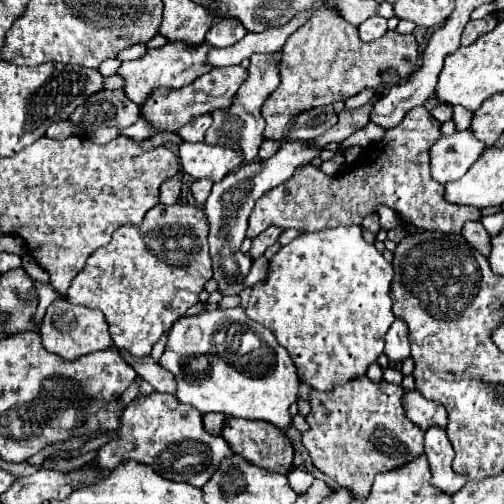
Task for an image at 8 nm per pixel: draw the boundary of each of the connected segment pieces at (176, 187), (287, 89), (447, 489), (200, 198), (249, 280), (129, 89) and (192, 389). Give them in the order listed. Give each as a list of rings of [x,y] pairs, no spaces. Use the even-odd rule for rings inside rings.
[[[178,175],[173,180],[169,180],[169,184],[161,186],[161,202],[163,204],[175,204],[179,200],[181,193],[181,181]]]
[[[327,4],[317,10],[305,26],[301,26],[281,50],[281,84],[261,106],[261,116],[265,118],[265,140],[283,142],[287,128],[293,118],[317,106],[333,104],[337,100],[359,94],[363,88],[381,88],[381,72],[393,68],[399,72],[401,80],[407,80],[417,64],[417,42],[415,36],[403,36],[389,30],[381,40],[361,42],[357,28],[347,24],[335,10]]]
[[[429,428],[425,432],[425,456],[431,464],[431,484],[445,494],[455,494],[467,482],[465,476],[453,472],[453,448],[447,434],[441,428]]]
[[[195,180],[191,184],[191,194],[197,200],[197,206],[205,204],[205,200],[207,200],[207,196],[211,192],[211,186],[213,186],[213,180]]]
[[[265,256],[257,258],[251,266],[251,272],[245,278],[245,286],[255,286],[257,282],[261,282],[267,276],[267,268],[269,268],[269,260]]]
[[[167,42],[163,48],[147,50],[147,54],[141,56],[139,60],[123,62],[121,68],[117,70],[117,74],[125,80],[125,84],[123,84],[125,96],[129,100],[133,100],[135,104],[143,104],[155,88],[161,88],[161,86],[183,88],[183,86],[191,84],[195,78],[199,78],[211,70],[209,66],[205,66],[205,58],[207,58],[209,50],[211,50],[211,46],[207,46],[207,44],[201,44],[197,48],[187,48],[185,44],[179,44],[179,42],[175,42],[175,44]]]
[[[241,306],[229,310],[201,312],[189,318],[181,318],[169,330],[169,342],[159,364],[175,374],[177,392],[173,394],[179,404],[189,404],[201,414],[223,412],[227,416],[273,422],[273,426],[285,430],[293,420],[289,406],[297,400],[299,376],[297,368],[285,348],[281,348],[275,336],[261,324],[253,324],[245,316]],[[255,326],[255,328],[253,328]],[[255,330],[255,352],[241,352],[243,336]],[[207,356],[209,370],[203,376],[189,374],[187,358]]]

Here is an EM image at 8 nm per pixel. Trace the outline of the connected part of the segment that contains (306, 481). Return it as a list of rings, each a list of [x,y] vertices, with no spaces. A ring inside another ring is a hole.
[[[291,470],[291,472],[287,474],[287,478],[289,478],[291,488],[293,488],[297,494],[305,492],[305,490],[311,486],[311,482],[315,480],[315,478],[313,478],[309,472],[305,472],[305,470]]]

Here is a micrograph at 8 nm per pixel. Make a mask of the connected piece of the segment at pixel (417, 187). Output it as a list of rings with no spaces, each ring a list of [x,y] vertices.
[[[425,106],[413,108],[399,126],[385,130],[385,138],[367,148],[359,158],[359,168],[325,176],[315,166],[305,166],[295,172],[291,180],[269,190],[257,200],[255,210],[249,216],[247,238],[255,238],[269,226],[283,230],[295,228],[303,232],[315,232],[323,228],[337,228],[343,224],[361,224],[363,218],[379,204],[393,208],[403,222],[423,230],[437,230],[443,234],[461,234],[461,228],[469,220],[481,220],[479,208],[447,204],[443,198],[443,186],[437,184],[429,172],[429,148],[441,136],[439,122],[427,112]]]

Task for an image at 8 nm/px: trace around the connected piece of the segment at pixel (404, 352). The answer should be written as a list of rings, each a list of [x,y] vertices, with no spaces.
[[[395,320],[385,336],[385,354],[389,362],[403,362],[411,356],[409,352],[409,338],[407,338],[407,326],[403,320]]]

